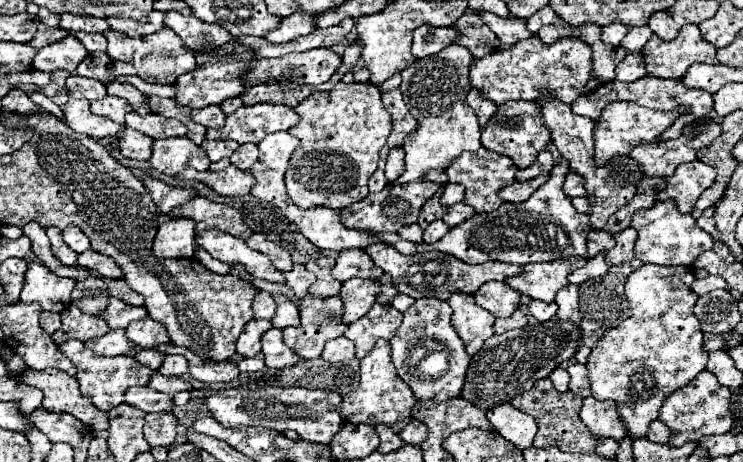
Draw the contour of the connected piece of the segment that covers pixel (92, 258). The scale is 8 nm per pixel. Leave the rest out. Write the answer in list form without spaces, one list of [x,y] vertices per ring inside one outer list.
[[[87,250],[87,252],[79,254],[77,264],[93,270],[95,274],[99,274],[103,278],[123,278],[123,270],[115,264],[115,260],[105,254],[99,254],[95,250]]]

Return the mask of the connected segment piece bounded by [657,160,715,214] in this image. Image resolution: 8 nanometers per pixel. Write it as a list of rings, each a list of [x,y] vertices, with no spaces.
[[[701,160],[681,164],[673,176],[665,178],[665,188],[657,194],[657,200],[673,200],[681,214],[691,214],[697,198],[703,190],[707,190],[713,184],[713,180],[715,172],[709,164]]]

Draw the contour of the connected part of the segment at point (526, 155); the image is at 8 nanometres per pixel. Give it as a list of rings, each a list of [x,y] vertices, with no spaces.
[[[517,100],[507,102],[491,116],[489,124],[481,132],[481,144],[491,152],[509,156],[519,168],[529,168],[537,160],[537,154],[547,150],[547,146],[551,144],[551,132],[549,128],[545,128],[541,106],[537,102]]]

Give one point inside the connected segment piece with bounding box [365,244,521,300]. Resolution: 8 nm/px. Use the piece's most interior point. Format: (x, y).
(431, 274)

